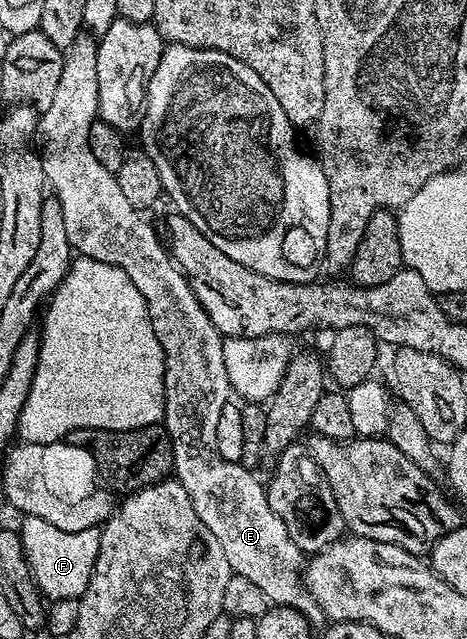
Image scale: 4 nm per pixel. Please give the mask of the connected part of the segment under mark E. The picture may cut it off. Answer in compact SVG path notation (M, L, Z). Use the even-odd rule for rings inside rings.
M90 33L77 35L70 47L65 48L60 83L56 85L56 93L52 96L52 105L41 108L38 117L36 150L42 159L49 190L58 198L58 207L62 210L60 230L68 237L71 248L81 258L104 261L108 265L124 269L124 273L128 273L128 281L132 281L136 289L140 289L140 297L144 297L146 302L146 317L150 320L152 333L156 333L156 341L160 341L160 349L164 353L164 426L171 441L174 462L172 475L180 481L180 485L184 485L188 498L192 500L192 509L196 509L200 521L204 521L212 537L220 541L220 549L224 549L224 557L228 557L231 572L240 577L248 577L248 581L254 582L264 592L267 604L291 607L305 619L321 620L322 608L311 597L304 582L304 552L294 544L292 537L288 537L284 521L280 521L280 517L272 513L263 480L258 480L258 475L253 470L242 467L240 463L224 461L224 457L220 457L220 451L216 449L216 425L220 418L220 409L224 409L224 405L232 399L222 348L224 337L218 332L216 325L212 325L200 301L196 301L188 281L182 276L177 263L171 259L159 232L157 235L153 225L146 220L147 216L137 211L124 198L117 174L104 169L104 165L96 161L90 148L88 133L98 119L97 52L98 44L95 36Z

